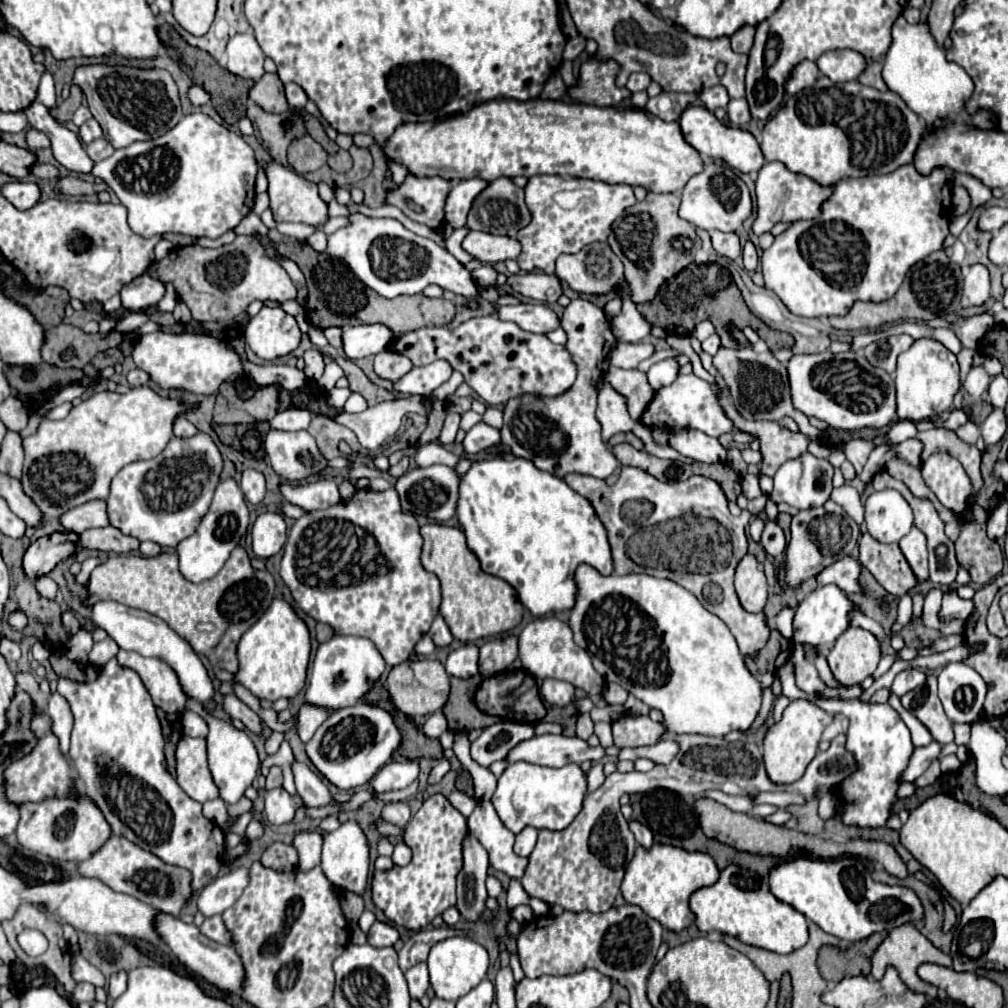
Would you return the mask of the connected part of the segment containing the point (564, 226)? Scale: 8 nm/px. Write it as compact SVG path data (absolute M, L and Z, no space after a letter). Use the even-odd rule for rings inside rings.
M535 175L529 177L529 183L525 187L525 203L529 205L529 211L533 215L533 221L517 233L517 241L521 243L523 251L517 259L521 271L533 273L543 271L553 275L557 257L561 253L577 253L585 245L595 241L607 241L611 233L611 223L635 203L633 187L629 185L609 185L603 181L591 181L591 179L571 179L565 181L559 175ZM561 191L583 191L573 209L563 209L555 197Z

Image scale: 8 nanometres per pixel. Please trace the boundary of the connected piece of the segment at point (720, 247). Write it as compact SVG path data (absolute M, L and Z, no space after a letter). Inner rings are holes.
M711 231L713 239L713 249L729 259L737 259L741 255L741 245L739 237L735 233L723 233L723 231Z

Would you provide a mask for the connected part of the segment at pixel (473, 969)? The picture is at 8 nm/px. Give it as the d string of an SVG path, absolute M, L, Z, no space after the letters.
M451 937L433 945L427 965L429 965L429 977L435 995L441 999L457 1001L485 979L489 967L489 955L477 941L469 937Z

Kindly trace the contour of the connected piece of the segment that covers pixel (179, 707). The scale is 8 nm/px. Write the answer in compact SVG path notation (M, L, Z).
M119 649L117 661L123 667L137 671L143 685L147 687L153 705L161 707L165 713L183 713L189 701L187 693L183 691L177 673L157 657L143 657L133 651Z

